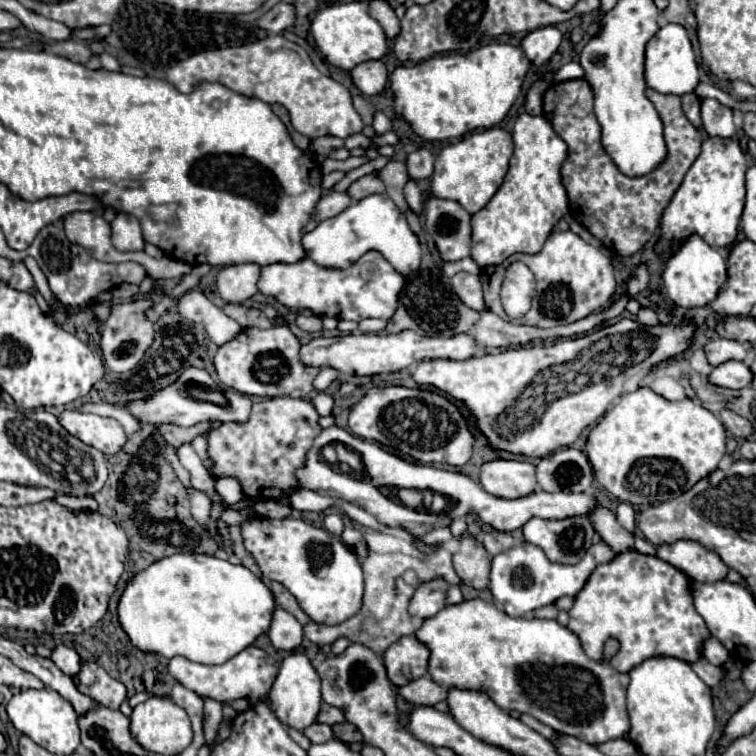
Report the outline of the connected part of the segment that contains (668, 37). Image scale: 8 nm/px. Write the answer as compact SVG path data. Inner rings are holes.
M678 23L664 25L648 43L646 47L646 63L644 63L644 75L650 89L656 89L658 93L674 93L674 95L686 95L692 93L698 85L698 65L696 55L692 49L692 43L688 39L688 33Z

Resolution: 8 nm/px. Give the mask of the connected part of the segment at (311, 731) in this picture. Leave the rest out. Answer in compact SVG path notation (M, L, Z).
M312 723L308 729L304 729L304 735L306 735L312 743L326 743L326 741L334 739L332 727L330 727L330 725L322 725L322 723Z

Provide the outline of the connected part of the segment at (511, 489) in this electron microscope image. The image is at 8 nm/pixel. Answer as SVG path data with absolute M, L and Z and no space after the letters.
M494 459L480 465L480 485L502 499L518 499L536 491L534 465L528 461Z

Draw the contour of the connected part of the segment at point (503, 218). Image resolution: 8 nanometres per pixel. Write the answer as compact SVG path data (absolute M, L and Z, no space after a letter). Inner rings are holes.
M518 115L514 129L514 155L502 187L490 203L472 215L472 259L480 267L500 265L514 253L538 253L552 227L568 213L566 189L560 181L560 167L568 147L544 115Z

